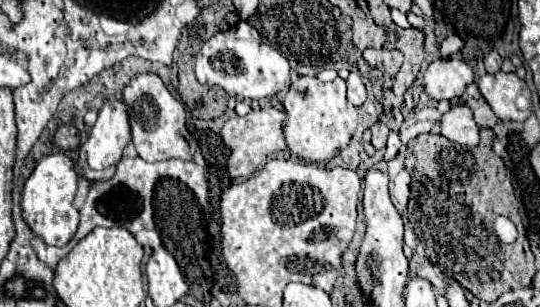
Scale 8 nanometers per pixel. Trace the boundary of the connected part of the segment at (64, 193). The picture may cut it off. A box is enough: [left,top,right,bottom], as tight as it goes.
[22,153,78,247]

